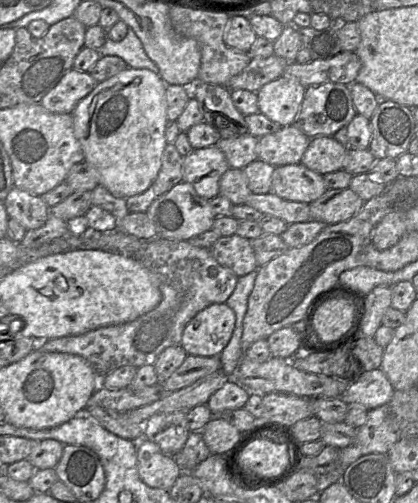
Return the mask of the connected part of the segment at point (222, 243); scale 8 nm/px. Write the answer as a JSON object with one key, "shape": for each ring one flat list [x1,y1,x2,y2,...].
{"shape":[[238,234,221,236,209,250,221,265,230,268,238,277,258,269,251,241]]}

